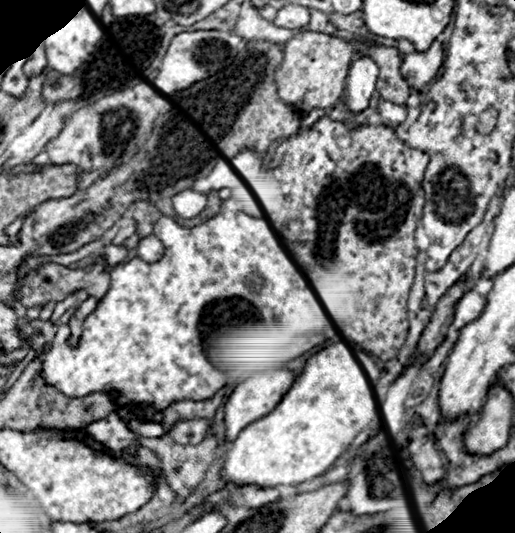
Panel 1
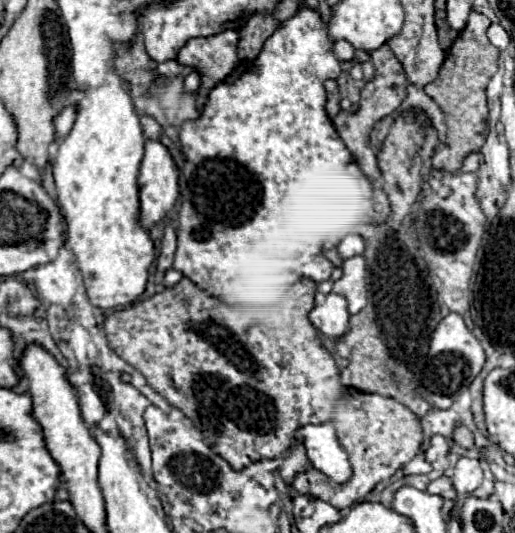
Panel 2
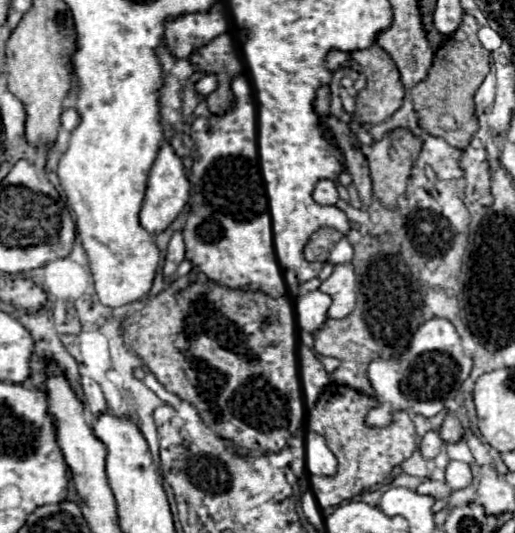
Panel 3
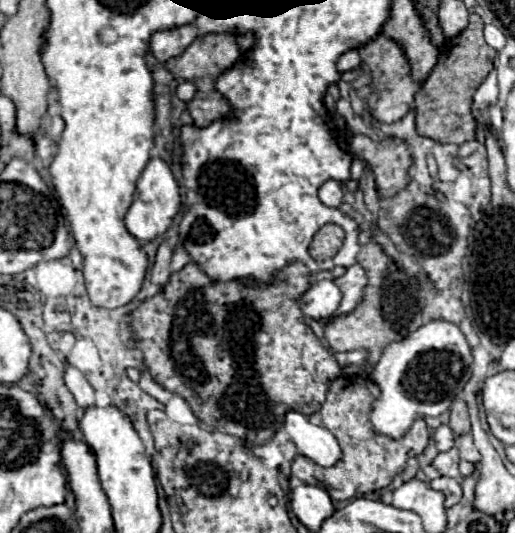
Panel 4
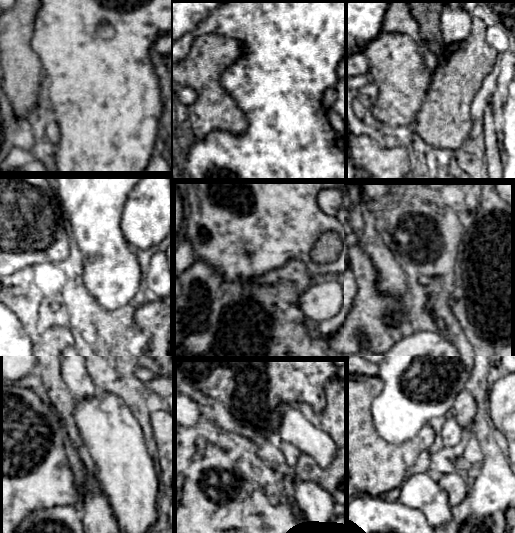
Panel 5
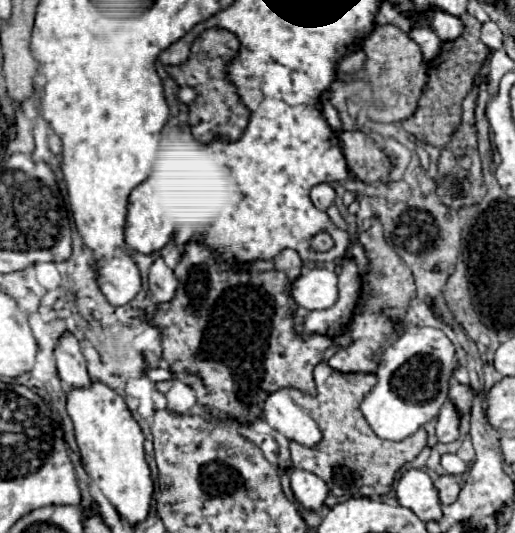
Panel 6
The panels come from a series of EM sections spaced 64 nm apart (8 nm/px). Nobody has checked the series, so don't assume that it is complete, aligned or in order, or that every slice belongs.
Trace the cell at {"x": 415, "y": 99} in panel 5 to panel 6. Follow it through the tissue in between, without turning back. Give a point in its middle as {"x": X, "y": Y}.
{"x": 395, "y": 66}

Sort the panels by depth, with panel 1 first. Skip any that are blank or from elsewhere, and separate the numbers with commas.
1, 2, 3, 4, 5, 6

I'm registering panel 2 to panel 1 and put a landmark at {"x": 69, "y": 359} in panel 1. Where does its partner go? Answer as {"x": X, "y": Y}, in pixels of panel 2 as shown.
{"x": 304, "y": 57}

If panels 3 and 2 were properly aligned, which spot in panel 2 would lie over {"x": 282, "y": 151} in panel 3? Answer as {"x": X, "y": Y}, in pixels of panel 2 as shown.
{"x": 293, "y": 149}

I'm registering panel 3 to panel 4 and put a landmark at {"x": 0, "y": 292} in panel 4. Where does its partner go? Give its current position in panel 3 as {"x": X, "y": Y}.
{"x": 7, "y": 290}

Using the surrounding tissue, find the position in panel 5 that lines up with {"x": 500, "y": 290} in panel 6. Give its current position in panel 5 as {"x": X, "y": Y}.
{"x": 496, "y": 297}

